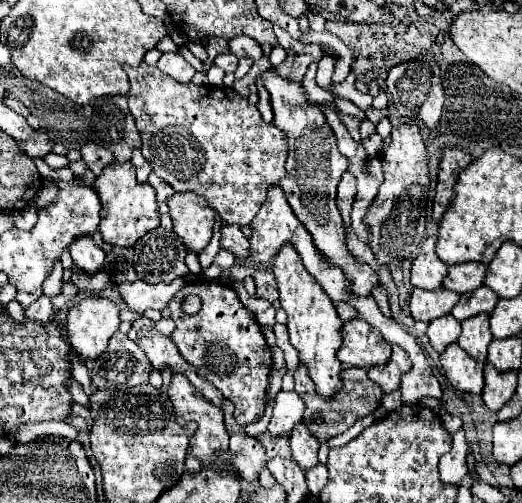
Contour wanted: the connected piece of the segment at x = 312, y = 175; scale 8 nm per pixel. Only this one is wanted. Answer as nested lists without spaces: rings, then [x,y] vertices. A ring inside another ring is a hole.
[[[272,67],[262,75],[262,81],[272,97],[274,125],[286,135],[288,141],[286,177],[280,179],[280,185],[286,193],[286,199],[294,215],[312,235],[318,253],[328,263],[342,269],[344,277],[350,281],[350,293],[358,297],[372,295],[372,289],[378,285],[378,273],[368,263],[354,259],[346,249],[346,237],[344,237],[346,233],[344,233],[340,211],[336,207],[336,185],[342,173],[346,171],[348,161],[340,155],[336,147],[336,139],[332,139],[332,129],[324,123],[324,115],[320,115],[320,107],[308,105],[302,83],[292,83],[278,77]]]

